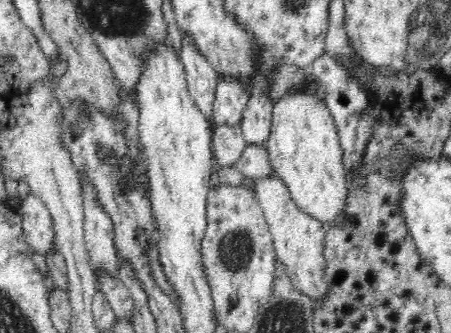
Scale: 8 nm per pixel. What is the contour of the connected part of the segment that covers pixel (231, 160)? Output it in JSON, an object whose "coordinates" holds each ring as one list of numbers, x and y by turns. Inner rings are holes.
{"coordinates":[[240,124,215,125,211,146,220,167,236,164,246,147]]}

